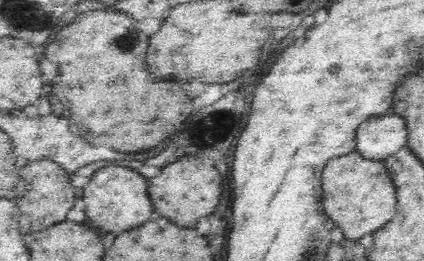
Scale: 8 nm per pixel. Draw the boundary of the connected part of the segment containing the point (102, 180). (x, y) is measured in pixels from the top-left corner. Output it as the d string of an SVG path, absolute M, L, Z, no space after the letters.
M108 165L93 174L89 185L83 189L85 207L87 207L87 219L93 225L103 225L107 219L115 221L113 229L109 233L123 233L127 229L139 227L145 221L149 221L149 215L153 213L153 205L147 195L147 179L131 168L119 167L119 165Z

